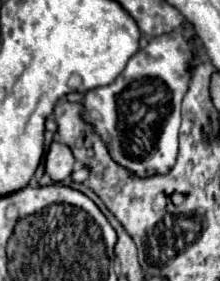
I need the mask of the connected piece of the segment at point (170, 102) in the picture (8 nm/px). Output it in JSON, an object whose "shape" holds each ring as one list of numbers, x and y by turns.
{"shape":[[171,31,153,37,145,49,129,59,115,83,85,93,83,119,103,135,113,159,135,175,163,175,163,171,175,165,181,101,187,93,193,67,191,53,191,45,183,33]]}

